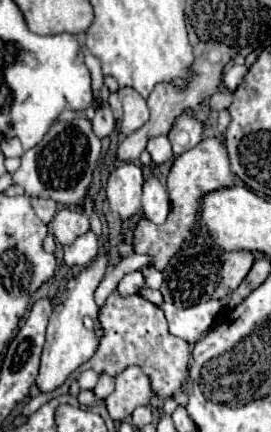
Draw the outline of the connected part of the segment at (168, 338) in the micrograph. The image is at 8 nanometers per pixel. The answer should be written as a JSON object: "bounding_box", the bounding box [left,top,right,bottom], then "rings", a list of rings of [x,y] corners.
{"bounding_box":[23,289,191,415],"rings":[[[115,289],[105,305],[99,309],[99,321],[101,327],[105,331],[99,349],[95,351],[95,355],[83,363],[79,369],[75,369],[69,379],[65,381],[63,387],[55,389],[53,393],[37,393],[25,407],[23,407],[23,415],[33,415],[39,407],[43,407],[43,403],[49,403],[53,397],[65,395],[69,391],[71,381],[79,379],[79,375],[87,369],[95,371],[97,375],[111,375],[115,377],[117,373],[121,373],[125,367],[129,365],[139,365],[143,369],[143,373],[149,377],[151,387],[155,389],[155,395],[161,399],[175,399],[177,395],[183,395],[183,383],[187,379],[189,373],[189,357],[191,357],[191,345],[185,339],[179,339],[175,335],[169,333],[167,329],[167,321],[163,311],[153,305],[151,301],[139,297],[139,295],[129,295],[123,297],[119,295],[119,291]]]}

